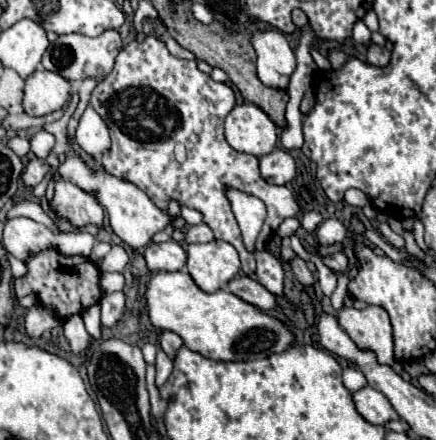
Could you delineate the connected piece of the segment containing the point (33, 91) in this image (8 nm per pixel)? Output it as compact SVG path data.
M39 67L25 81L23 109L27 115L47 115L59 111L69 101L69 89L71 83L65 81L65 77Z

